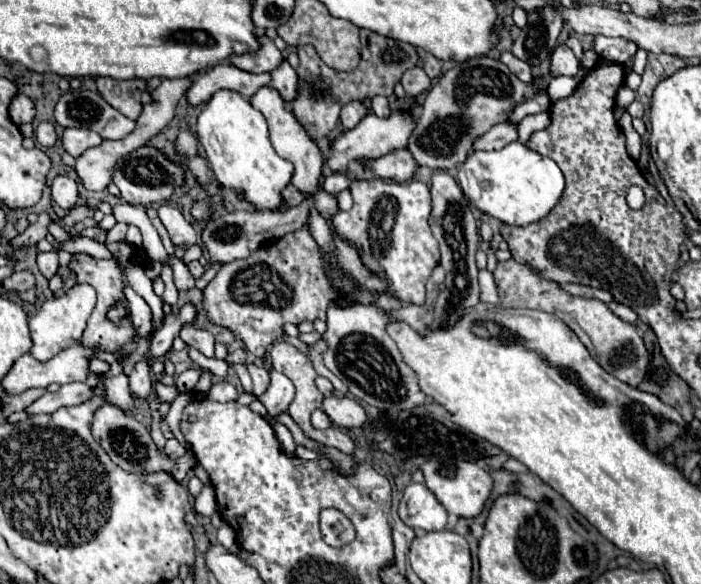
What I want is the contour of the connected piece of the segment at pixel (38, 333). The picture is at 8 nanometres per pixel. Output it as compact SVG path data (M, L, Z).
M77 283L71 289L67 289L61 297L47 299L41 305L41 309L37 311L37 315L33 315L29 319L29 331L31 331L31 339L33 339L31 353L35 355L35 359L47 361L47 359L55 357L55 353L71 347L77 339L81 339L81 335L87 327L87 319L95 309L95 303L97 303L95 289L87 283Z

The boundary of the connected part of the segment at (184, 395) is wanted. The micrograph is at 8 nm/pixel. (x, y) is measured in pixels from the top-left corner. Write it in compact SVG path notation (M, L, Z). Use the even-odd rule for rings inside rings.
M190 391L179 392L167 413L167 427L169 427L171 435L173 435L183 447L189 447L187 441L185 441L185 437L183 437L183 433L181 433L181 423L183 423L183 409L189 403L190 397Z

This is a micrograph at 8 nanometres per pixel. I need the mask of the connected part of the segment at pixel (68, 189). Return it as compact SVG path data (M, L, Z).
M57 175L55 181L51 183L51 195L59 207L71 209L75 205L75 201L79 199L77 183L73 179L69 179L67 175Z

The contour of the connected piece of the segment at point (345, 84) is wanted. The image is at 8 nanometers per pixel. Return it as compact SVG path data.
M361 29L361 63L351 73L341 73L327 67L313 49L313 45L299 47L299 59L301 59L301 65L297 69L297 75L301 79L299 97L297 101L293 101L291 111L295 113L295 119L303 125L303 129L315 143L331 135L331 131L339 123L339 109L345 103L353 99L363 101L365 97L375 95L389 97L393 93L395 83L399 83L401 75L419 63L419 55L413 45L383 37L379 33L371 33L367 29Z

